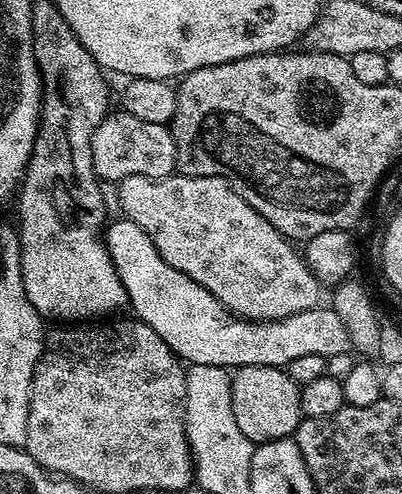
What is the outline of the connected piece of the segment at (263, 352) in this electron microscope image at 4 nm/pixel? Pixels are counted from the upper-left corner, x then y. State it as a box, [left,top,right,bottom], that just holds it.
[105,216,351,368]

